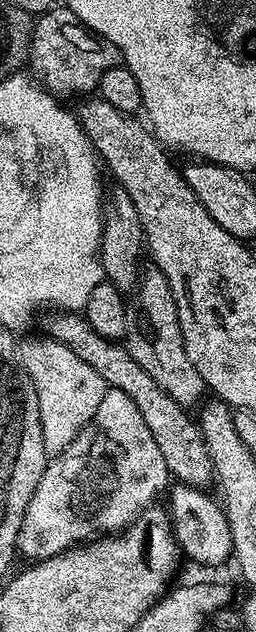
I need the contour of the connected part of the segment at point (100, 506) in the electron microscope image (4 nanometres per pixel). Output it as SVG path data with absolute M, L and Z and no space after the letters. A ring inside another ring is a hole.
M105 388L102 403L88 425L77 437L49 460L42 479L26 507L20 534L16 540L19 556L43 559L65 553L77 545L85 544L101 535L115 535L128 528L156 496L163 494L170 485L170 474L154 435L142 419L142 411L121 389Z

